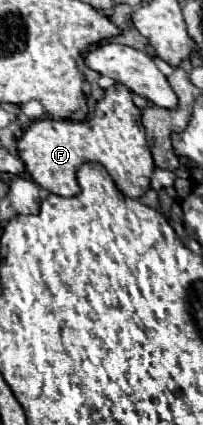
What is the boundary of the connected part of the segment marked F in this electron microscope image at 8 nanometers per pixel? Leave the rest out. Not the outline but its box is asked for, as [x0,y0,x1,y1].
[17,83,155,199]

